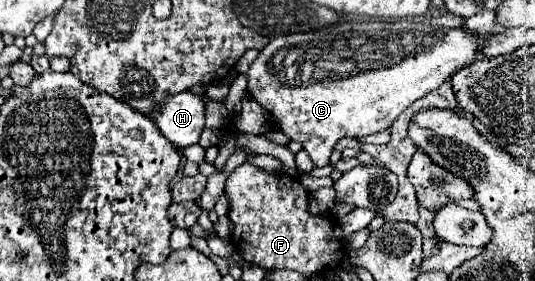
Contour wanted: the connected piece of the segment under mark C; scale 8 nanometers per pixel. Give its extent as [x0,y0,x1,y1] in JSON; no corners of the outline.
[247,20,481,166]

